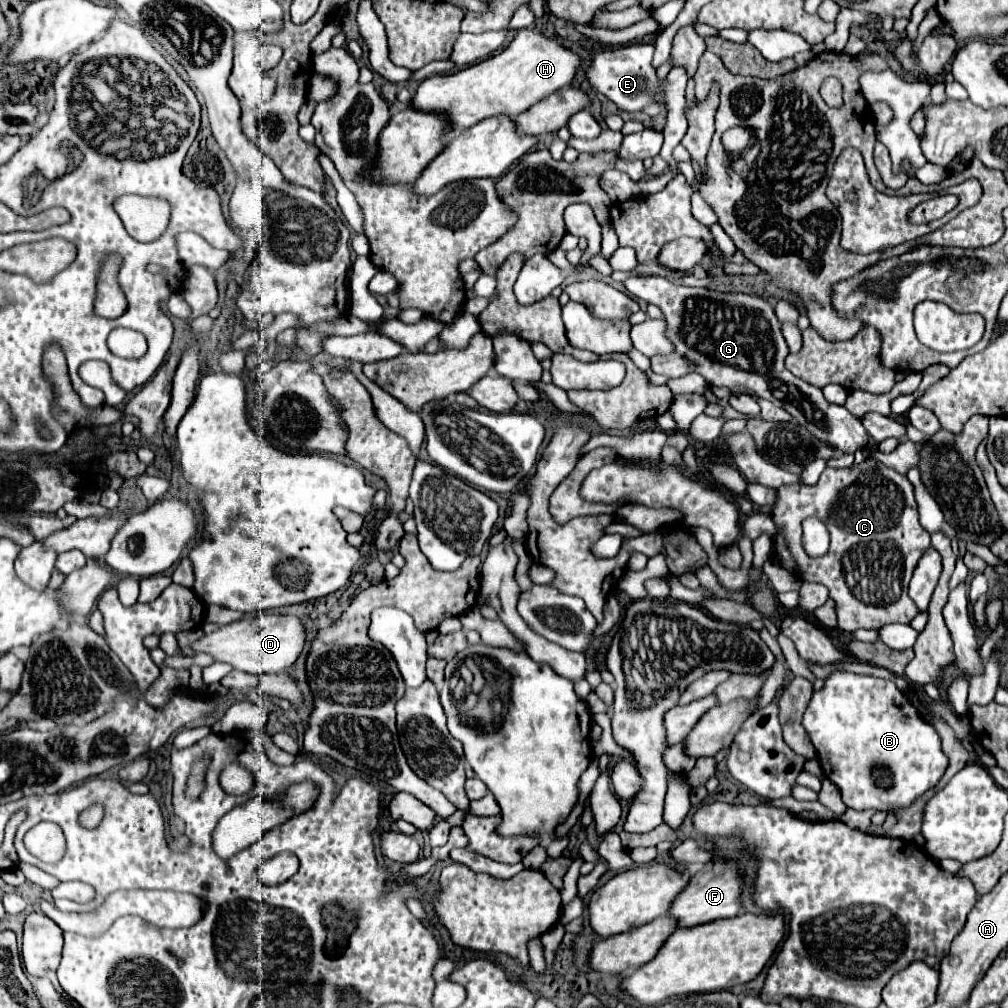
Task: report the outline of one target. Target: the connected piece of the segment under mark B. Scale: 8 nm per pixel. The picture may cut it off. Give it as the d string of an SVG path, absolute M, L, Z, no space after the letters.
M835 670L825 680L825 686L813 692L803 714L803 728L815 746L825 776L839 788L845 806L853 810L873 808L889 812L895 808L907 808L917 796L933 788L949 766L937 730L923 720L915 704L891 680Z

